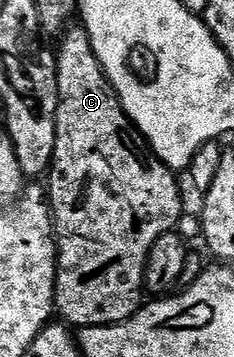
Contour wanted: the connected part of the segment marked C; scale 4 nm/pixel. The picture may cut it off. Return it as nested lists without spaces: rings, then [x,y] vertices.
[[[82,25],[69,26],[59,43],[60,51],[58,47],[55,52],[60,98],[56,110],[56,144],[46,179],[46,195],[50,200],[56,240],[54,311],[72,329],[109,327],[125,323],[140,310],[140,294],[146,291],[144,273],[150,249],[158,237],[175,228],[186,207],[180,200],[177,172],[153,153],[140,130],[124,112],[114,85],[106,77],[94,53],[88,30]]]

